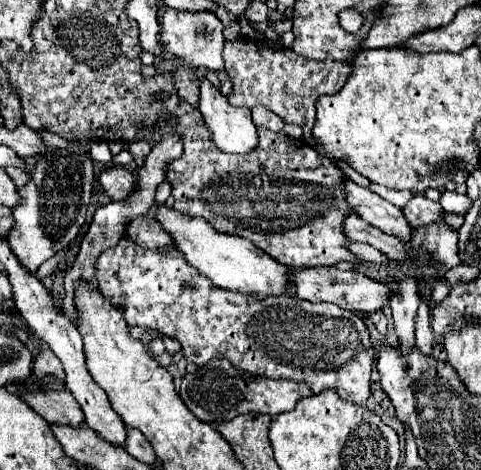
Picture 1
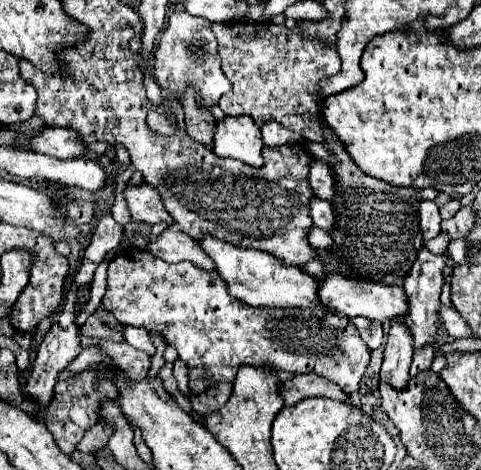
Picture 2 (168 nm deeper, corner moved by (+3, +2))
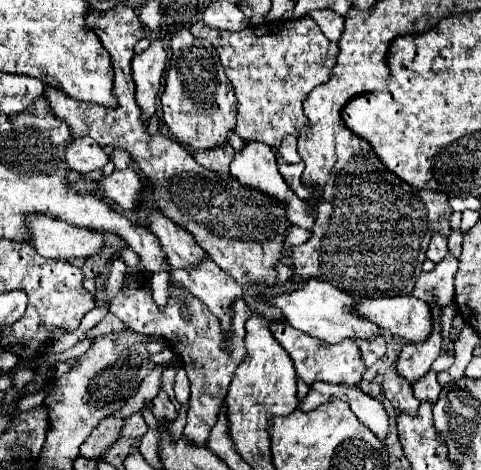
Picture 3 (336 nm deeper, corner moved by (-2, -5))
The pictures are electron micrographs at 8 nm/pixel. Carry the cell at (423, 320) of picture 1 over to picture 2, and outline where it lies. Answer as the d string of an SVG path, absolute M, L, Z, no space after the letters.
M432 345L416 351L412 367L410 367L410 377L416 377L420 371L428 371L430 365L432 365L432 361L434 361L434 347Z

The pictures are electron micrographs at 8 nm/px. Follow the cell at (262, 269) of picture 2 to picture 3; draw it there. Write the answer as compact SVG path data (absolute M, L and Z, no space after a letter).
M317 278L303 280L303 284L299 284L299 288L295 288L293 292L283 292L279 296L267 298L267 304L279 308L289 326L305 334L311 334L319 340L325 340L329 344L337 344L339 340L345 340L345 338L371 338L375 334L381 334L381 330L369 320L353 316L355 302L347 292Z

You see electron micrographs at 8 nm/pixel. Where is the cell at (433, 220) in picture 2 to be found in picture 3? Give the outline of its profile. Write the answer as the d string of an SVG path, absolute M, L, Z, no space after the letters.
M435 232L431 236L431 242L429 242L429 250L427 250L427 258L433 260L433 262L439 262L443 260L447 254L447 236Z

